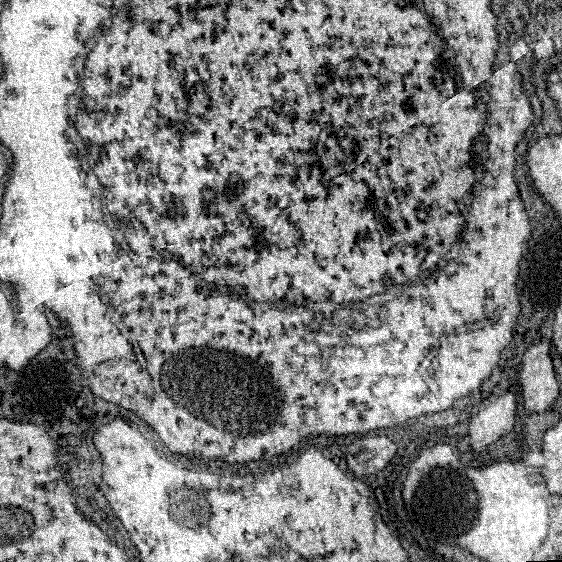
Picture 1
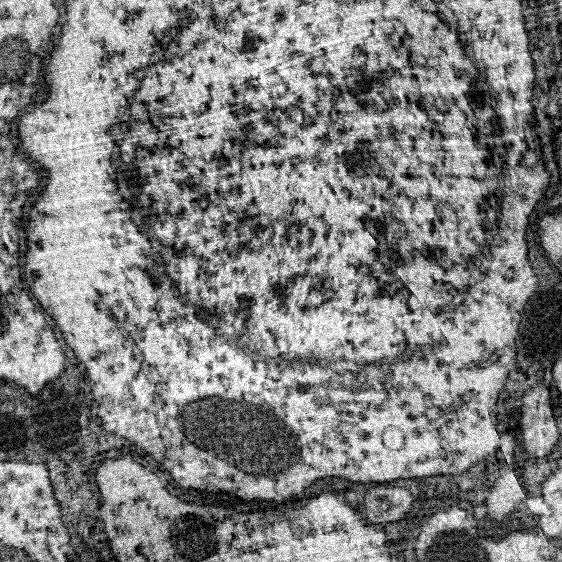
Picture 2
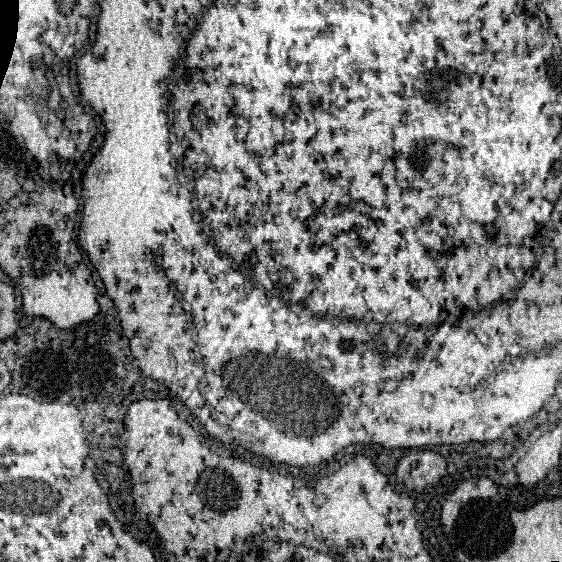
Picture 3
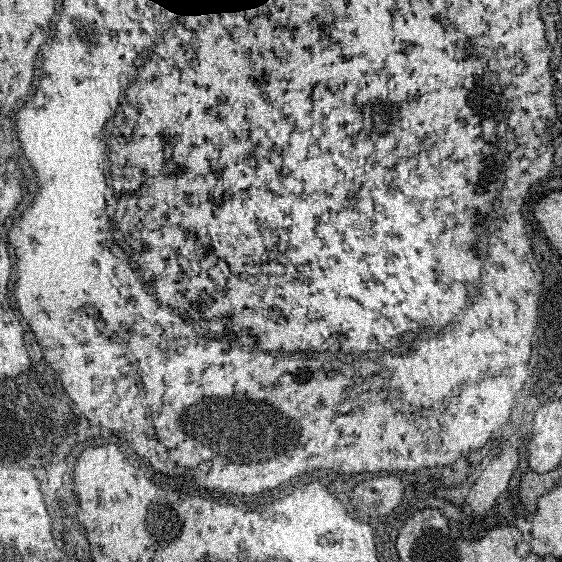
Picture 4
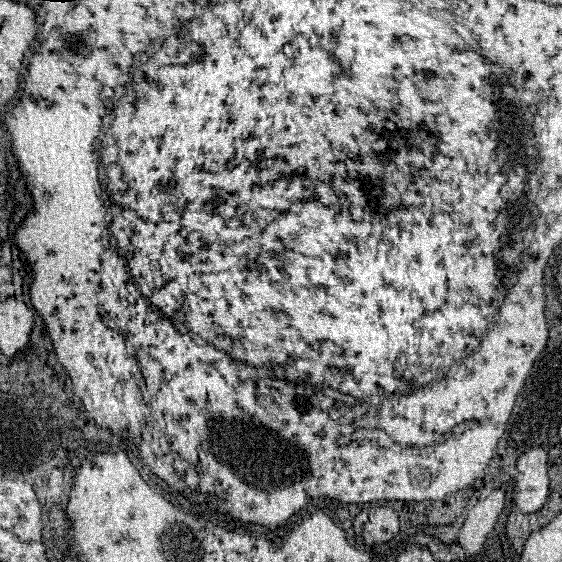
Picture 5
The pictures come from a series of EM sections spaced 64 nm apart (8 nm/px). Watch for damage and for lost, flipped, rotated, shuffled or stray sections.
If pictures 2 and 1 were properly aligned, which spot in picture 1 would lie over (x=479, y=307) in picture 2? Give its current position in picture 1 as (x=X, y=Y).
(x=478, y=258)

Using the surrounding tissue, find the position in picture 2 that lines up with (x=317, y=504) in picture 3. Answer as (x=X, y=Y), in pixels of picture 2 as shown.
(x=291, y=537)

